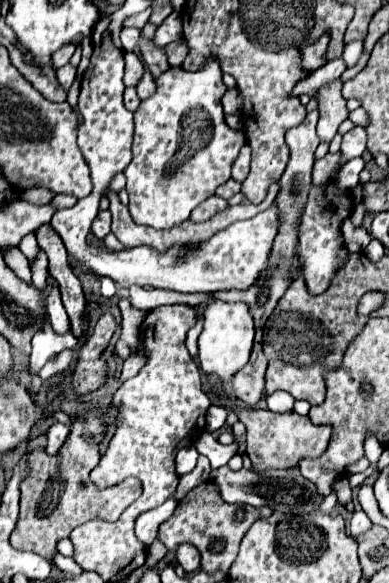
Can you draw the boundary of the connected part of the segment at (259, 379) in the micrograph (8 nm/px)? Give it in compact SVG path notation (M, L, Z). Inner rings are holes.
M254 342L250 362L231 379L232 390L236 398L246 402L250 408L264 396L265 372L268 362L264 356L262 342Z

